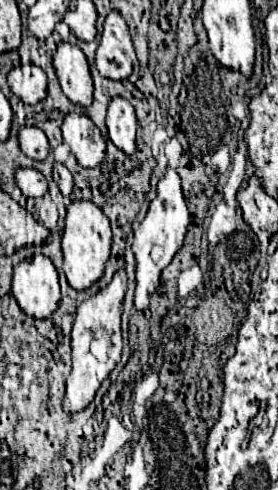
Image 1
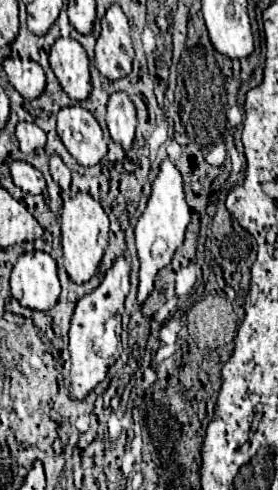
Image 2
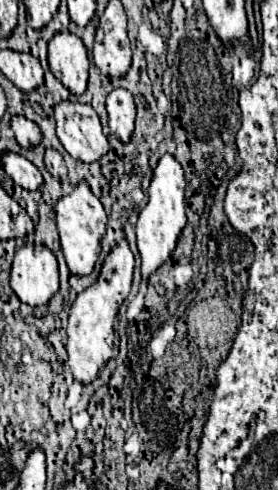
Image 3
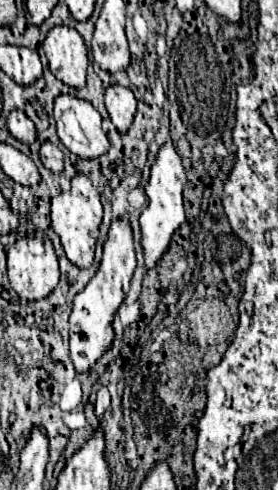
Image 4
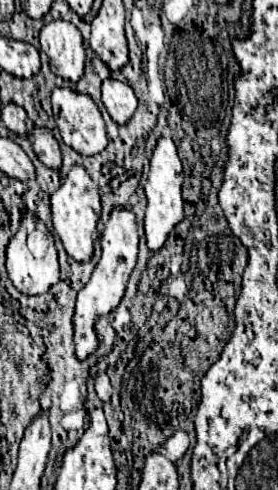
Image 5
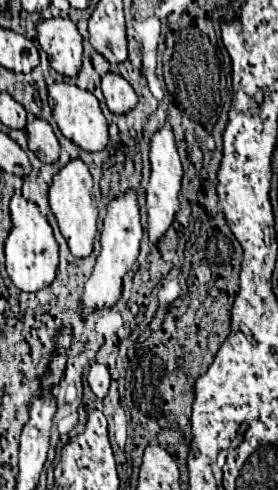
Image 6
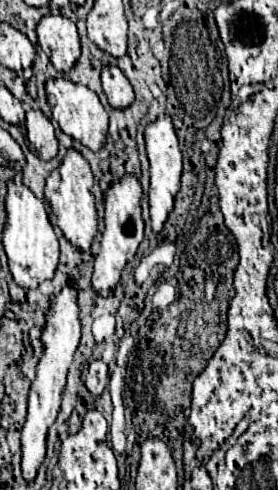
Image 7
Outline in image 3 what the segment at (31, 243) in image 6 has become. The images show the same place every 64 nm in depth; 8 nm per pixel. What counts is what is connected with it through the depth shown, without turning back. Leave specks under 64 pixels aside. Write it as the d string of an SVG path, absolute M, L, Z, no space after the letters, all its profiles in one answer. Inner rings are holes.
M26 244L16 250L10 286L30 306L46 306L58 292L58 262L44 246Z

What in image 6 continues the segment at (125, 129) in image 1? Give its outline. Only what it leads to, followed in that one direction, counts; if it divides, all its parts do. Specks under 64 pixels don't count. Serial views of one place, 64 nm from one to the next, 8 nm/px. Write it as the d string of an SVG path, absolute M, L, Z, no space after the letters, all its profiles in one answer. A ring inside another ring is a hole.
M108 72L102 78L102 94L108 110L118 116L128 114L138 102L134 88L116 72Z

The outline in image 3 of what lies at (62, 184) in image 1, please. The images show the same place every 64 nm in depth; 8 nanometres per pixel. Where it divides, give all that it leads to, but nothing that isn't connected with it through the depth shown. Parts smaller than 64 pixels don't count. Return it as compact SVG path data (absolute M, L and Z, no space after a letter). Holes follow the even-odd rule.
M48 148L48 150L46 150L46 158L44 158L44 162L46 162L48 172L50 172L54 178L66 182L66 178L68 178L68 170L66 170L66 164L64 164L60 152L56 152L54 148Z

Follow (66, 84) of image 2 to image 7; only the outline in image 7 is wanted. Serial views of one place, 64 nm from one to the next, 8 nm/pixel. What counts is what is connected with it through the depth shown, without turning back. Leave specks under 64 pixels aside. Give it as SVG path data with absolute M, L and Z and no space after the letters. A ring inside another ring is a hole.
M44 16L38 26L38 44L58 72L70 72L80 58L76 24L64 16Z

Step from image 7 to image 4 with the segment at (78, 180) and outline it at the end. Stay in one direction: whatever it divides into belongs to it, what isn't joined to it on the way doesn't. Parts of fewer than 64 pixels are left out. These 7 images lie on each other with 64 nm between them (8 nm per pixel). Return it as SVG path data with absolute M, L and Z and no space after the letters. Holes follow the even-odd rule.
M78 174L72 178L72 188L68 192L52 198L52 228L60 236L62 248L74 266L78 266L78 268L92 266L102 216L104 214L102 214L100 194L84 174Z

